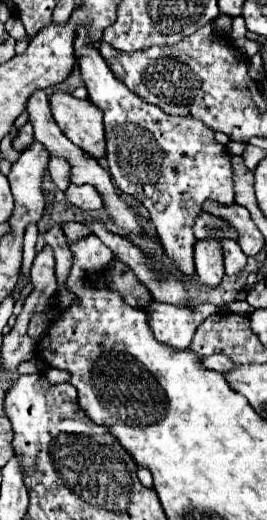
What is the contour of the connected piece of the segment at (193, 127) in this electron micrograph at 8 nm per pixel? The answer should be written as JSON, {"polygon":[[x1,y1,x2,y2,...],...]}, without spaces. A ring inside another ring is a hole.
{"polygon":[[88,25,76,29,74,53,86,83,90,101,104,113,106,159,118,189,134,195,150,213,150,221,166,249,166,255,184,275,194,273,194,221,210,199,218,205,234,205,234,171,230,155,216,141,216,131,192,115,170,115,128,91,108,69,88,35]]}

